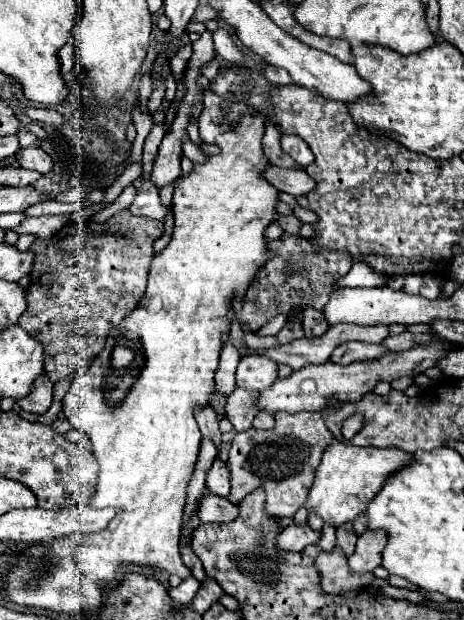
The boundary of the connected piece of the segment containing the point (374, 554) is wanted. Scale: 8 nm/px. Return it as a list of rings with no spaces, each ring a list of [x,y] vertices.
[[[365,531],[359,535],[357,549],[349,557],[349,569],[353,573],[367,573],[381,565],[381,551],[385,547],[385,531]]]

